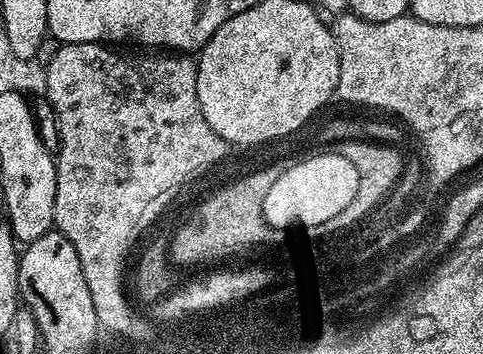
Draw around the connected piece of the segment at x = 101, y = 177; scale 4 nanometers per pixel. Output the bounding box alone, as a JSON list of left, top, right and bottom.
[46,42,226,330]

